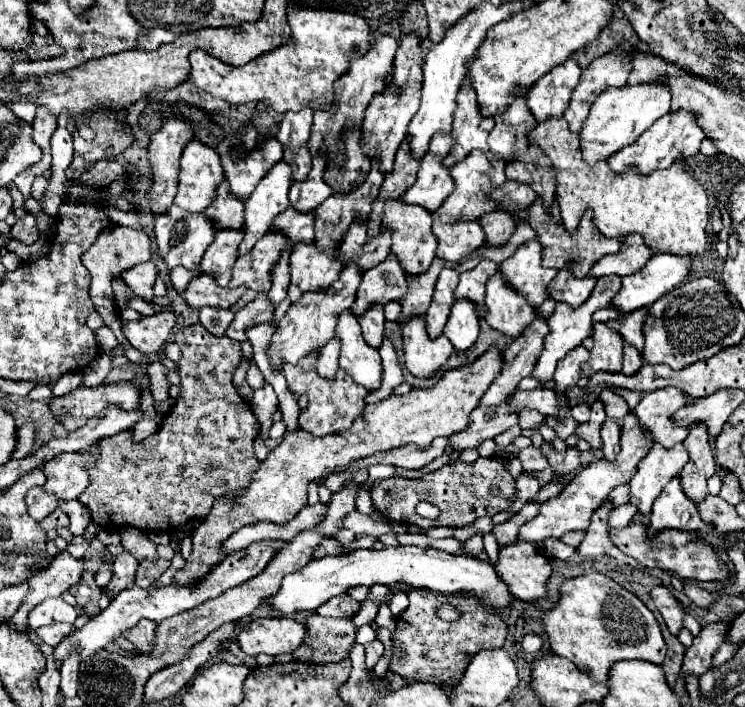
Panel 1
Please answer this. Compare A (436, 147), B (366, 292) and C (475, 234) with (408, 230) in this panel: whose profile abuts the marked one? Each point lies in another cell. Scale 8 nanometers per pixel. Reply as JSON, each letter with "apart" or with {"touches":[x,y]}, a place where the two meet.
{"A":{"touches":[417,203]},"B":{"touches":[399,262]},"C":{"touches":[435,235]}}

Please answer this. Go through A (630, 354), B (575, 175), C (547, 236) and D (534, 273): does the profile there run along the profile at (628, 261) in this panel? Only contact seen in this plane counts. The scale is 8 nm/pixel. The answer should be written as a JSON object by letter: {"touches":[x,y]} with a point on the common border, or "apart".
{"A":"apart","B":{"touches":[643,239]},"C":{"touches":[606,255]},"D":"apart"}

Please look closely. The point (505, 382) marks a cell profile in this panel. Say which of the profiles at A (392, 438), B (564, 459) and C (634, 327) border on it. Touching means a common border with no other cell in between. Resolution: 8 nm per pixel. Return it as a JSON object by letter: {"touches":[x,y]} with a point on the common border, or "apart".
{"A":{"touches":[495,378]},"B":"apart","C":"apart"}

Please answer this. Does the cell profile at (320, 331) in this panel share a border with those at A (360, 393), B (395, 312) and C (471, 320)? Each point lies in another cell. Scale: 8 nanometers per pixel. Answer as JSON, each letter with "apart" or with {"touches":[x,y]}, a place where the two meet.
{"A":{"touches":[298,361]},"B":"apart","C":"apart"}

